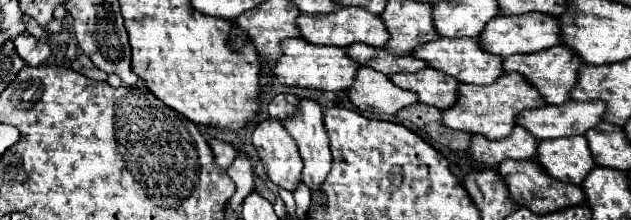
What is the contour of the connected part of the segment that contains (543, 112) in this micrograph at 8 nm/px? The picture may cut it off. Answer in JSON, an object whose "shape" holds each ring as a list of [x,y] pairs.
{"shape":[[[568,101],[562,105],[544,105],[538,109],[524,109],[516,115],[516,125],[522,125],[536,139],[558,139],[568,135],[584,135],[590,127],[600,123],[604,103],[596,101]]]}

